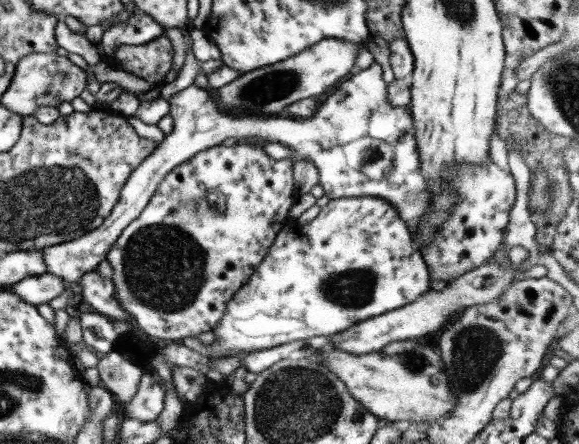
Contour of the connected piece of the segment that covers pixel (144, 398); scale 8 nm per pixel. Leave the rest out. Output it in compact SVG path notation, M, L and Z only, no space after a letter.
M144 373L133 399L129 403L123 403L118 407L121 416L140 422L155 421L163 411L165 390L162 386L156 377Z

